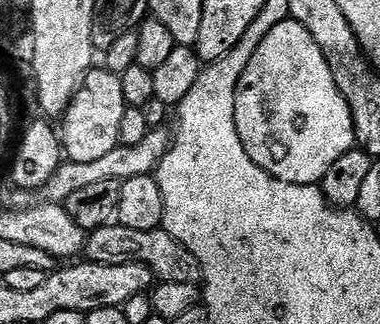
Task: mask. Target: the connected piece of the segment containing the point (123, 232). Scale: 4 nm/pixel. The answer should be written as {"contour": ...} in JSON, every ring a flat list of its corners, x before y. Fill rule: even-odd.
{"contour":[[118,224,102,226,87,234,85,258,86,261,97,264,129,264,130,262,145,264,154,272,159,282,196,284,203,276,195,257,162,228,137,232,137,228,125,228]]}

